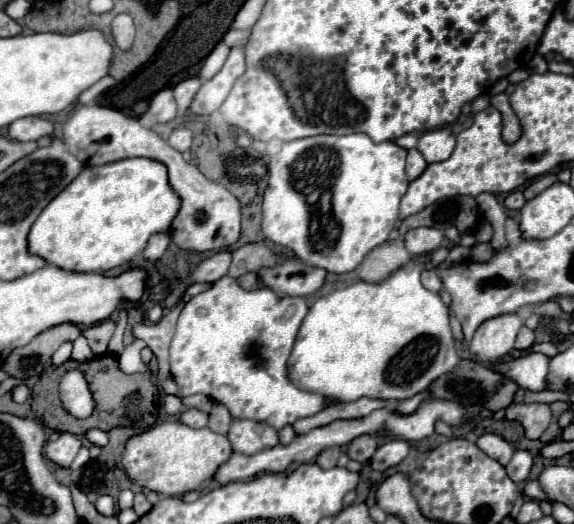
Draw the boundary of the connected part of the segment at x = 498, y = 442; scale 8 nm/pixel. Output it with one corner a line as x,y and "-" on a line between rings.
486,433
486,435
478,437
476,445
478,445
488,457
496,459
496,461
502,463
502,465
506,465
506,463
510,461
512,453
514,453
514,449
510,447
510,443
506,443
502,437
498,437
498,435
494,435
494,433

